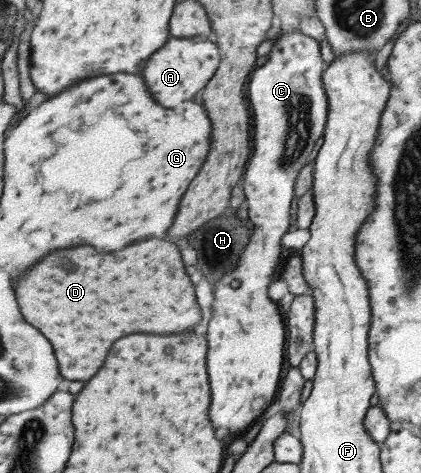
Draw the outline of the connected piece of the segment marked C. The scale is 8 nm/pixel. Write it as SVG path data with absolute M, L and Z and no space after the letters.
M298 28L277 37L268 60L263 66L256 66L251 72L246 93L250 99L253 112L252 154L247 163L248 171L244 179L244 192L248 201L249 220L254 224L251 239L242 251L237 267L215 284L214 310L208 324L208 376L210 376L210 422L216 430L226 430L228 435L246 434L259 416L276 399L276 390L284 364L284 344L286 332L279 304L268 297L268 287L272 282L276 266L280 264L282 252L281 238L291 230L290 208L295 196L295 182L300 169L312 154L316 142L325 131L328 112L328 96L323 87L322 73L324 60L320 55L320 43L311 36L306 36Z

